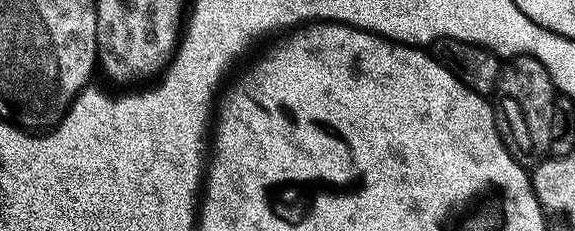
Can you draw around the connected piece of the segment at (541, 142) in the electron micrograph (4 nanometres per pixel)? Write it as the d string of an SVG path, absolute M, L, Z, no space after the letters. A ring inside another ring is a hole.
M536 59L511 60L500 72L500 89L498 92L498 106L496 107L496 123L500 126L500 135L510 154L518 159L522 166L535 168L538 161L549 154L551 141L555 129L555 105L558 92L550 73Z

